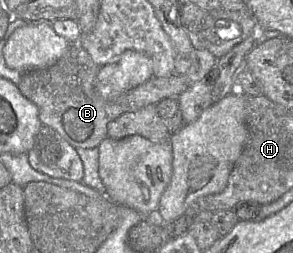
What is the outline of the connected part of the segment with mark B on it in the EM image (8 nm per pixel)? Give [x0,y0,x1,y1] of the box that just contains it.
[16,44,190,149]

